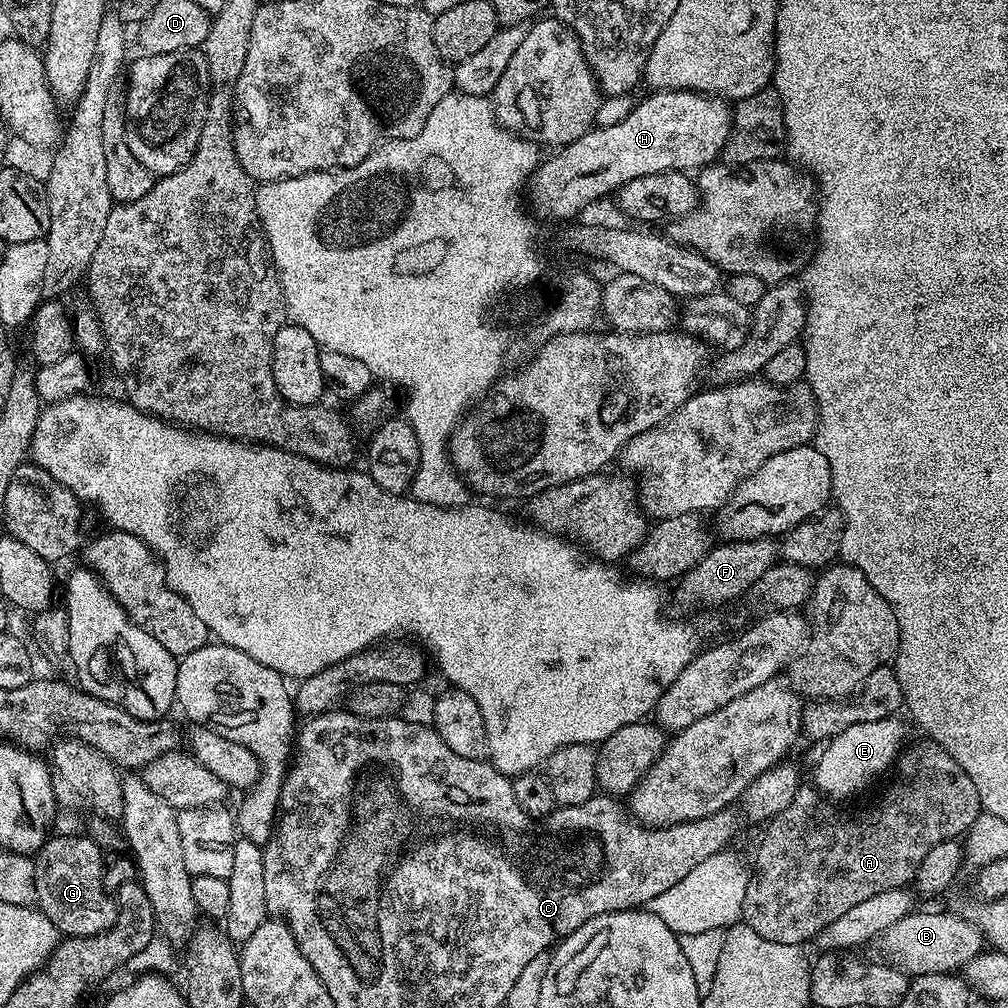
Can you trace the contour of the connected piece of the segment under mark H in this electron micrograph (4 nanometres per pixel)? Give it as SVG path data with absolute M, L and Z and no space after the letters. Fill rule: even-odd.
M681 88L665 92L652 90L647 94L649 96L644 101L636 102L630 114L616 125L593 126L586 134L582 134L582 138L563 145L557 151L560 152L557 156L552 156L549 160L548 157L541 159L539 166L532 173L532 179L526 185L531 211L541 221L571 221L576 218L571 216L578 215L583 208L590 207L595 200L600 200L603 196L611 197L619 188L626 186L626 182L634 182L634 178L663 172L691 173L721 159L732 129L732 108L721 97L706 96L703 92L691 92Z

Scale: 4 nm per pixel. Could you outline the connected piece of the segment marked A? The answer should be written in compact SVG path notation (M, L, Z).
M924 738L921 744L916 744L913 748L911 746L905 747L894 765L894 772L897 772L900 777L877 798L876 804L862 809L861 812L854 813L853 816L848 812L839 812L836 809L839 807L825 799L815 787L802 786L794 794L790 806L786 806L786 810L782 810L777 816L767 821L765 828L768 829L765 830L764 837L761 838L760 845L756 848L756 868L754 864L751 869L749 886L746 887L745 901L742 903L743 923L750 925L754 934L762 934L762 938L770 938L770 942L807 945L807 940L809 943L821 930L830 926L830 922L834 922L834 918L846 914L846 910L854 910L854 906L858 906L858 902L866 902L866 898L874 898L874 894L882 894L891 888L903 888L911 885L916 879L916 871L922 866L922 858L926 858L926 854L930 854L930 850L934 850L934 846L938 846L938 842L963 837L969 826L981 819L982 809L978 790L975 788L970 774L966 774L966 770L962 770L962 766L958 766L958 762L954 762L954 758L949 752L941 744L937 744L935 740Z

